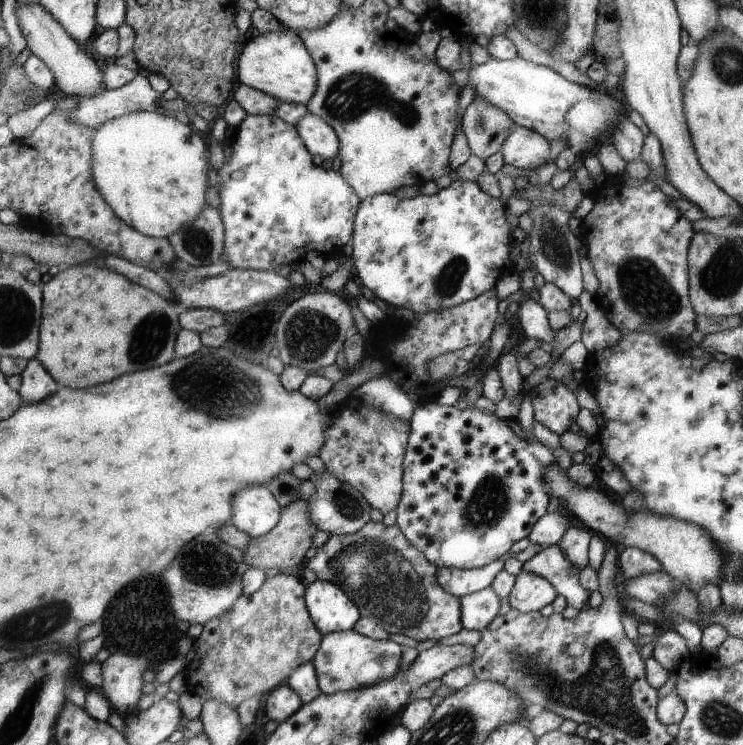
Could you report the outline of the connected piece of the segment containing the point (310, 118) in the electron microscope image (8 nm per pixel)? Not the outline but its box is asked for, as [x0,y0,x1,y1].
[296,112,341,159]

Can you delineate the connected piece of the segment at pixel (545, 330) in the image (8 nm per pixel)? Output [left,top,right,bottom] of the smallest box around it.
[518,299,554,344]

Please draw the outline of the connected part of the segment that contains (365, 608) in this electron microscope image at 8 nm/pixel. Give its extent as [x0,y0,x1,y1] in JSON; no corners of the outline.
[305,520,463,641]

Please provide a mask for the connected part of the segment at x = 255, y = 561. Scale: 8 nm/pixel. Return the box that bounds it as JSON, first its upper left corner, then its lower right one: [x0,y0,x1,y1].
[217,498,317,571]

